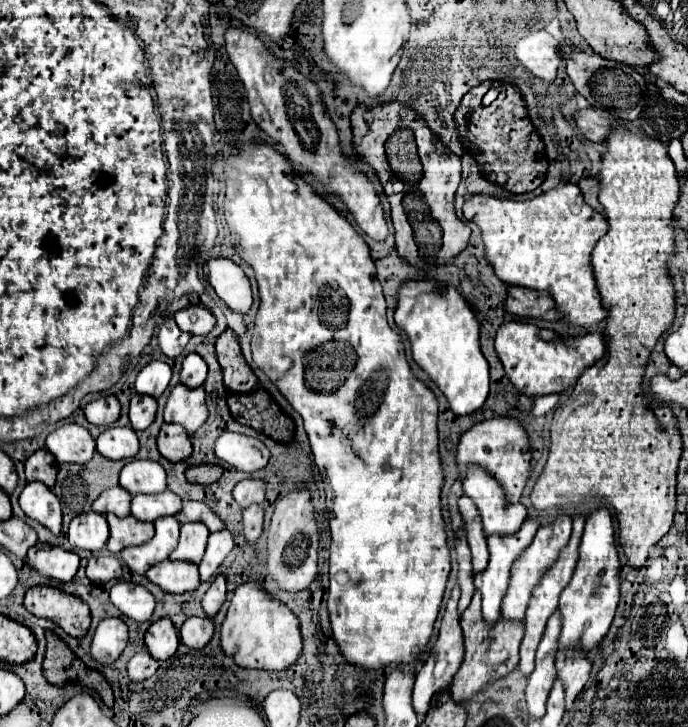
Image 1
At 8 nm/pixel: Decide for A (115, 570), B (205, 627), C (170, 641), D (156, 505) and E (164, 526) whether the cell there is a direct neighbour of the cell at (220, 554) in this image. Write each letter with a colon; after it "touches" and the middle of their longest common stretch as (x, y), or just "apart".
A: apart
B: apart
C: apart
D: apart
E: apart

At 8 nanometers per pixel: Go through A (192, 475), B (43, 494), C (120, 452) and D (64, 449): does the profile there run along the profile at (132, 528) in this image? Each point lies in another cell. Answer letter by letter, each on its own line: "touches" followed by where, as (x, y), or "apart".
A: apart
B: apart
C: apart
D: apart

